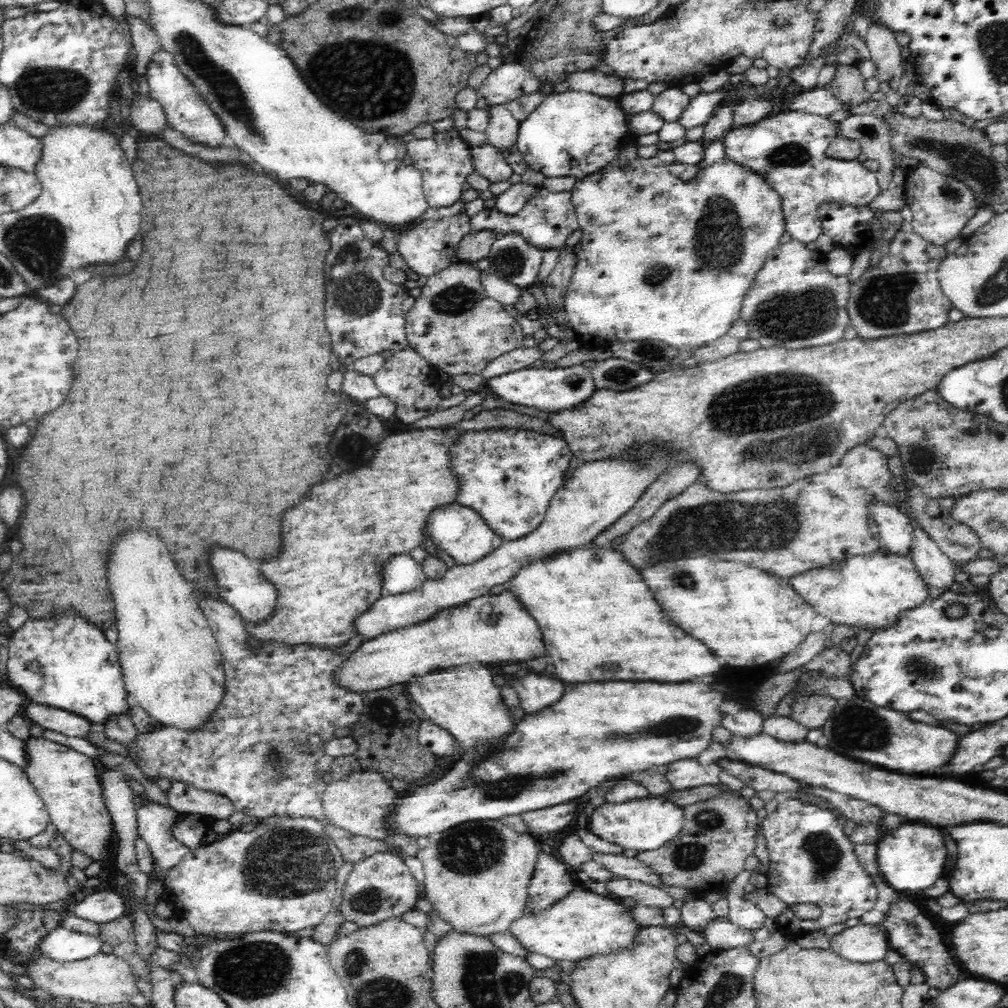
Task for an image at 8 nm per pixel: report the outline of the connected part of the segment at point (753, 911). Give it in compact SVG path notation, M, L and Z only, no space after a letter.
M748 869L739 872L728 884L726 899L729 902L729 911L726 914L728 921L743 928L748 928L760 935L764 933L763 923L766 920L764 912L758 908L756 902L746 898L745 886L756 879Z

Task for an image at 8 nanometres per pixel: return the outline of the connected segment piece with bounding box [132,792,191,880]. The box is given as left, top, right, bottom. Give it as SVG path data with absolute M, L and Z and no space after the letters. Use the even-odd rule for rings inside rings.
M134 792L132 802L139 837L146 841L152 857L156 859L150 878L162 880L165 872L191 851L171 836L171 824L179 814L168 802L158 804L148 795L142 798Z

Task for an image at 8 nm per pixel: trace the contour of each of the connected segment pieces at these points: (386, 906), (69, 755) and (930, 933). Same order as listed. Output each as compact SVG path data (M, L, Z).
M394 851L375 852L353 866L343 888L340 911L344 919L359 927L378 924L386 917L401 916L420 901L418 882L404 863L406 857Z
M30 735L23 741L26 762L23 771L47 806L52 823L58 827L58 831L72 848L87 854L94 861L108 860L111 856L109 846L114 826L98 777L98 759L46 737L34 738Z
M903 894L898 896L898 899L894 899L894 902L888 906L888 910L883 913L883 919L880 922L882 927L886 929L890 949L920 970L930 988L933 987L940 991L946 990L952 986L951 984L964 977L949 946L942 942L944 938L938 932L938 928L934 926L934 922L926 912L920 910L920 906L914 900L908 898L908 895Z

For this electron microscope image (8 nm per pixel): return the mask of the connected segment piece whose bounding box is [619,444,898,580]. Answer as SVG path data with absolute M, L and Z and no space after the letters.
M860 444L840 460L839 466L798 480L785 488L723 493L697 481L678 496L666 500L651 518L633 526L624 535L619 550L637 569L646 563L674 557L718 556L720 560L746 562L786 580L796 576L796 573L830 564L830 561L842 557L877 552L878 539L872 536L868 527L872 518L868 513L868 504L872 497L876 497L891 506L898 506L889 496L892 476L888 459L884 459L878 450Z

